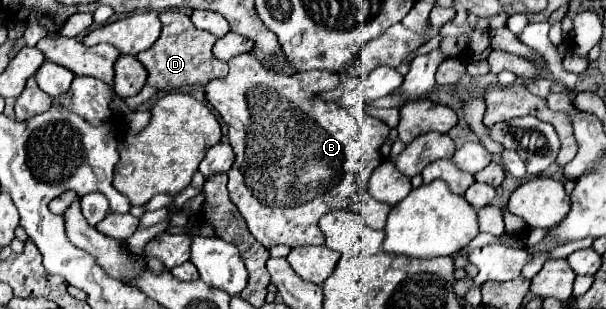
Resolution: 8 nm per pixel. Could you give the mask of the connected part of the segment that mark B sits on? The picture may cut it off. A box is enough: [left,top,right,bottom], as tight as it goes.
[204,53,390,247]

